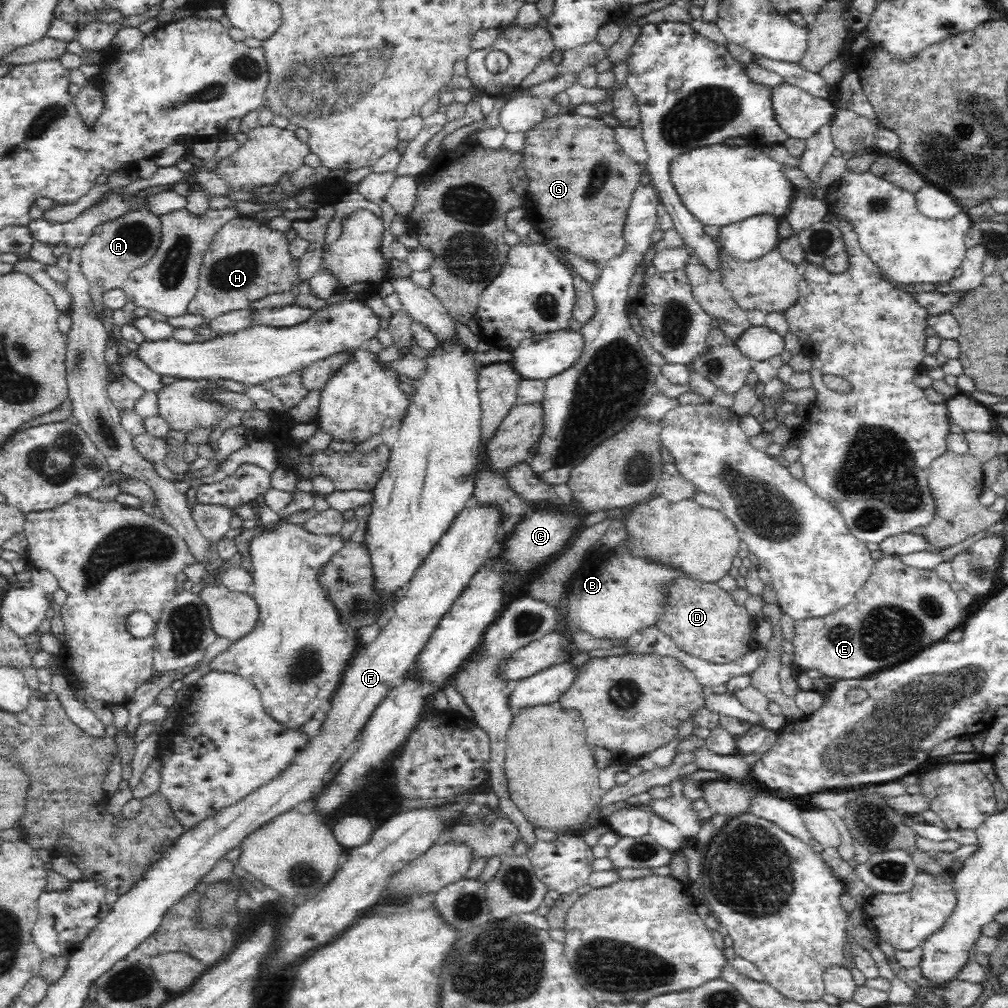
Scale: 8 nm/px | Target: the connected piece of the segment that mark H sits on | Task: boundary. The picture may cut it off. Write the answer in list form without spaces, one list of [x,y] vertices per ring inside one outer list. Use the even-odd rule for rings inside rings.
[[[237,217],[216,231],[212,240],[202,256],[202,268],[195,297],[188,303],[190,314],[200,314],[209,321],[224,313],[246,309],[250,302],[260,300],[269,294],[290,291],[298,284],[297,272],[300,260],[292,258],[285,234],[272,230],[266,222],[260,224],[254,218]]]

